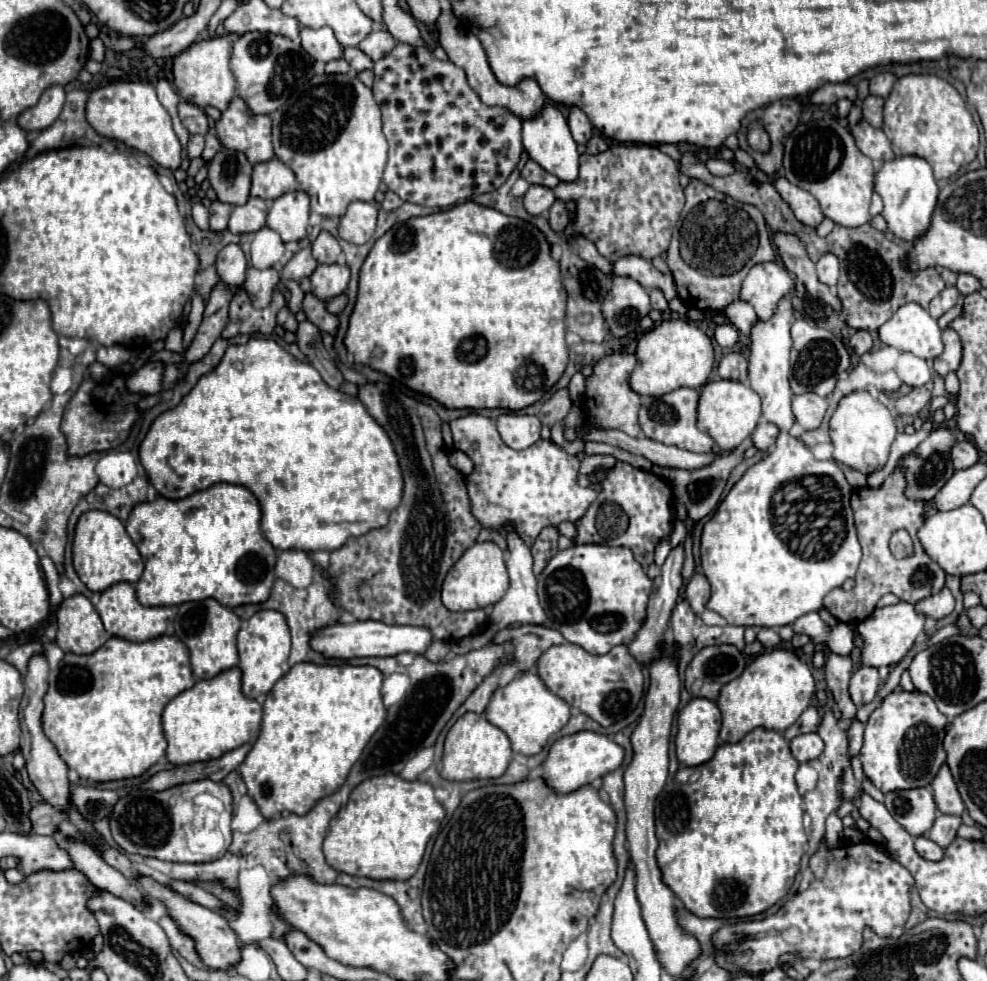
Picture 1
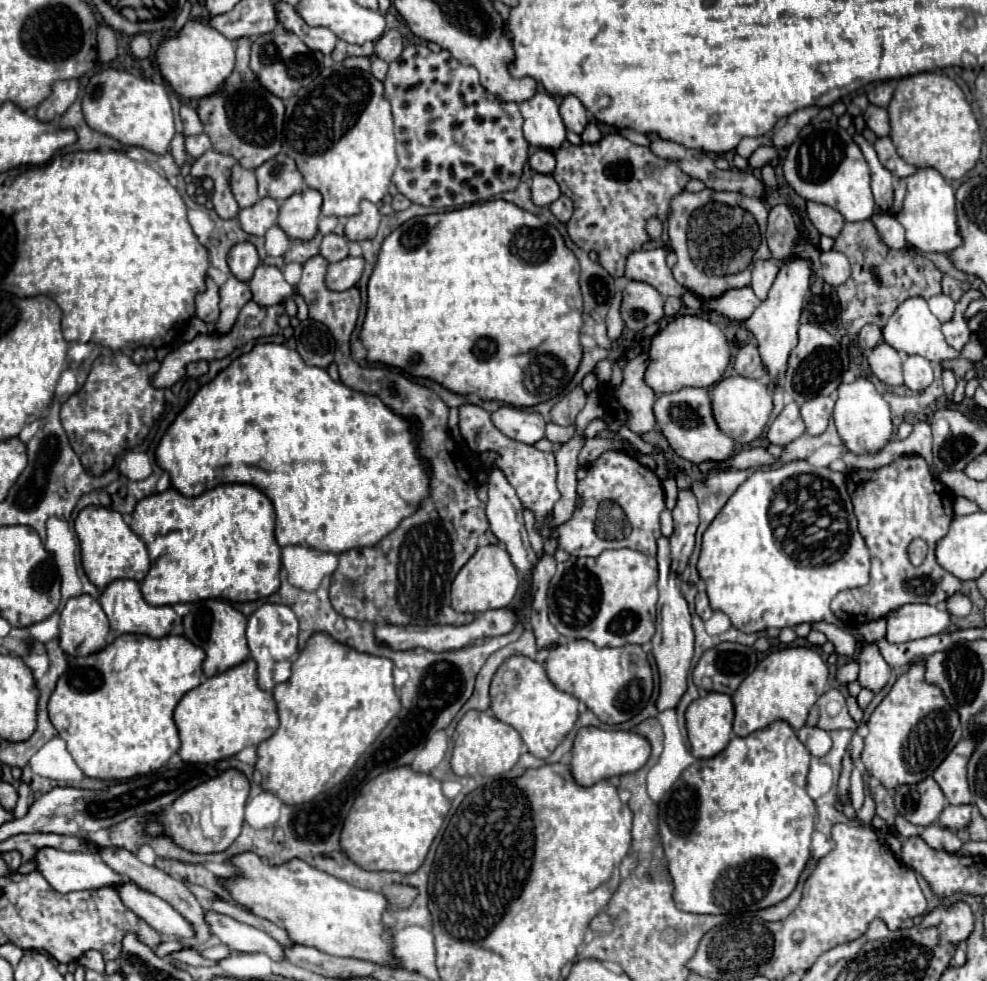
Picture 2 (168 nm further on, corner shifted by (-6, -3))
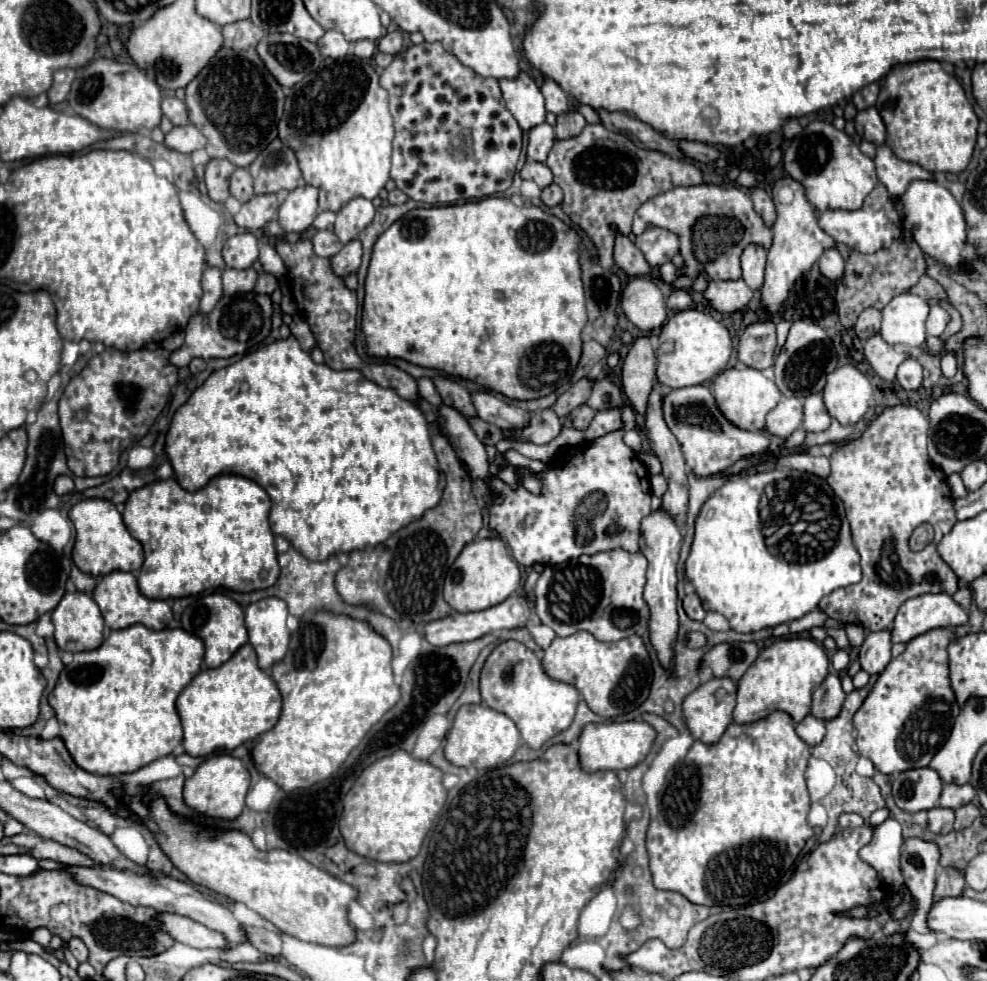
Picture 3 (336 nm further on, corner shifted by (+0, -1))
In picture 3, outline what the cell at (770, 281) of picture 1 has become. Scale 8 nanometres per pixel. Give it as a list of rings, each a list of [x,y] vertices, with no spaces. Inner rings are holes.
[[[749,244],[743,254],[741,254],[741,270],[743,270],[743,280],[751,290],[761,288],[763,276],[765,276],[765,260],[767,252],[759,244]]]

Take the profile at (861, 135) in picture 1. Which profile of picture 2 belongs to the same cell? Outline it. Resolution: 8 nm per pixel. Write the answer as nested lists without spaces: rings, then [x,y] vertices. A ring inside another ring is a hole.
[[[885,136],[885,138],[877,138],[873,146],[875,146],[875,152],[877,152],[881,164],[883,164],[893,176],[903,178],[903,176],[913,174],[913,170],[917,170],[915,166],[907,164],[907,162],[897,154],[897,150],[895,150],[891,138],[887,138],[887,136]]]

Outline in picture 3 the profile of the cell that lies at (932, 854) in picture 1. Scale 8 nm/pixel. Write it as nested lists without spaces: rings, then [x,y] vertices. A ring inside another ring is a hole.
[[[931,808],[929,810],[929,830],[933,834],[947,834],[953,830],[955,812],[951,808]]]

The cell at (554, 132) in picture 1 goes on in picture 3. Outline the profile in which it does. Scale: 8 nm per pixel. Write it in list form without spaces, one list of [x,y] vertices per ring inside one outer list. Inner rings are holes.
[[[519,72],[517,78],[499,80],[503,100],[507,110],[515,116],[519,126],[529,132],[533,126],[545,122],[545,102],[539,86],[531,80],[527,72]]]

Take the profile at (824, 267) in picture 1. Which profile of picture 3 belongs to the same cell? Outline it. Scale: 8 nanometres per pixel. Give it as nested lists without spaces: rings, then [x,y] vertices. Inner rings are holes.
[[[827,250],[821,258],[819,258],[819,270],[823,276],[827,276],[829,280],[837,280],[843,276],[845,270],[845,260],[837,250]]]

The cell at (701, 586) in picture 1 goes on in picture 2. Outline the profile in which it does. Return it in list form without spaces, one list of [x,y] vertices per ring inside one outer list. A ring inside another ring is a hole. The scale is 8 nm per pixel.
[[[701,588],[699,594],[695,596],[695,610],[697,610],[697,614],[701,616],[701,620],[709,620],[711,614],[713,614],[713,610],[711,610],[711,606],[709,606],[707,592],[705,592],[703,588]]]

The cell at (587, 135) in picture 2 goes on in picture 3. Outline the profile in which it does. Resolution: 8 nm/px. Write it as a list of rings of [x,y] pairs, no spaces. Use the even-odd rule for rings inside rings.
[[[563,112],[557,116],[557,124],[555,124],[555,136],[559,140],[565,140],[565,138],[571,138],[571,136],[577,136],[583,128],[585,128],[585,118],[579,114],[579,112]]]

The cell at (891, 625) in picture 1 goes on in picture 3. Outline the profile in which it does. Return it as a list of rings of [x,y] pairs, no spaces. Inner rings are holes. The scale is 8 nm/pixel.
[[[921,594],[907,600],[893,622],[893,642],[909,642],[933,628],[955,628],[969,620],[967,610],[951,594]]]

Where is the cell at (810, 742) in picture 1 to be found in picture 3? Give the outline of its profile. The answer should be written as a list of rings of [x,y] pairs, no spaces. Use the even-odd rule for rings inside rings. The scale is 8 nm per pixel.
[[[813,714],[805,716],[799,724],[797,724],[797,734],[811,746],[817,746],[823,736],[825,736],[825,720],[815,718]]]

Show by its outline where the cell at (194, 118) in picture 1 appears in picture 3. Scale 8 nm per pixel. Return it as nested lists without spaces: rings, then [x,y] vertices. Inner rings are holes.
[[[165,96],[161,102],[161,110],[163,114],[175,124],[175,126],[183,126],[187,124],[187,108],[185,104],[177,98],[177,96]]]

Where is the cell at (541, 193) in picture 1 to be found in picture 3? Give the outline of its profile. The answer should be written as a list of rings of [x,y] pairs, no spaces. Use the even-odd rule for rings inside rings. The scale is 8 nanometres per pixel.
[[[527,162],[521,170],[521,178],[527,178],[527,180],[533,180],[539,184],[539,188],[545,188],[547,184],[553,182],[553,176],[551,176],[551,170],[547,168],[547,164],[543,162]]]

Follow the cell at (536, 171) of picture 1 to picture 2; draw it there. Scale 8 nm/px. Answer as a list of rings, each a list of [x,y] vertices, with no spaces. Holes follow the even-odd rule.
[[[535,150],[529,158],[529,166],[539,174],[553,174],[555,170],[555,156],[547,150]]]

